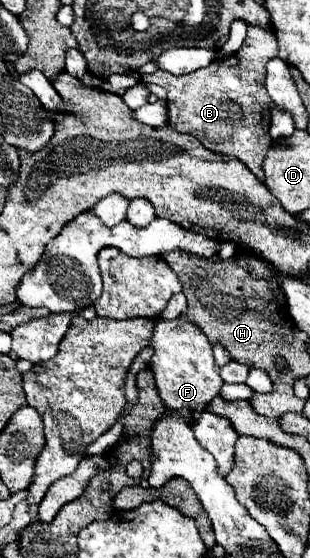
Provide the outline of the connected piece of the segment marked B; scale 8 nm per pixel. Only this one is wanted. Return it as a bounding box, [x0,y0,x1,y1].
[141,27,277,181]

